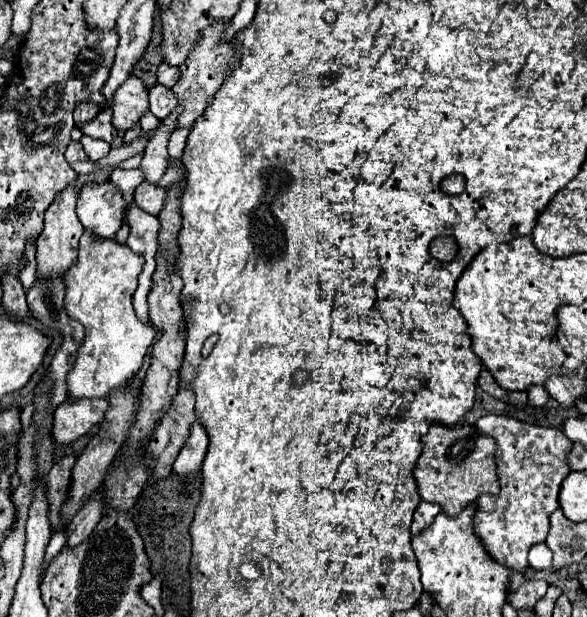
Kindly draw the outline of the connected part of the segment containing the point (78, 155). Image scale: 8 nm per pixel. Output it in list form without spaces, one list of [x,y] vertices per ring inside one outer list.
[[[72,142],[72,144],[66,148],[64,156],[66,156],[68,164],[74,164],[74,162],[84,162],[84,160],[88,158],[88,156],[84,154],[84,150],[82,150],[82,144],[80,144],[80,142]]]

